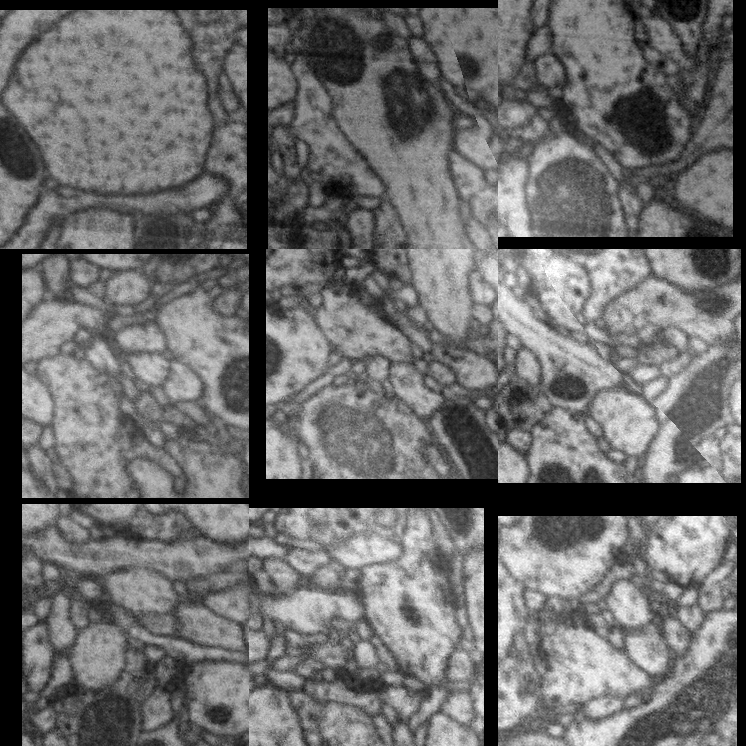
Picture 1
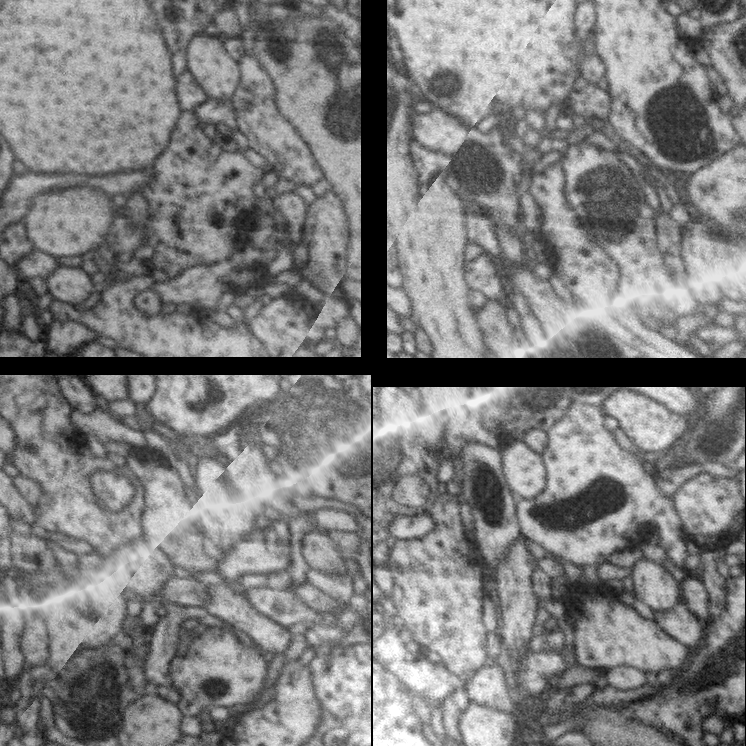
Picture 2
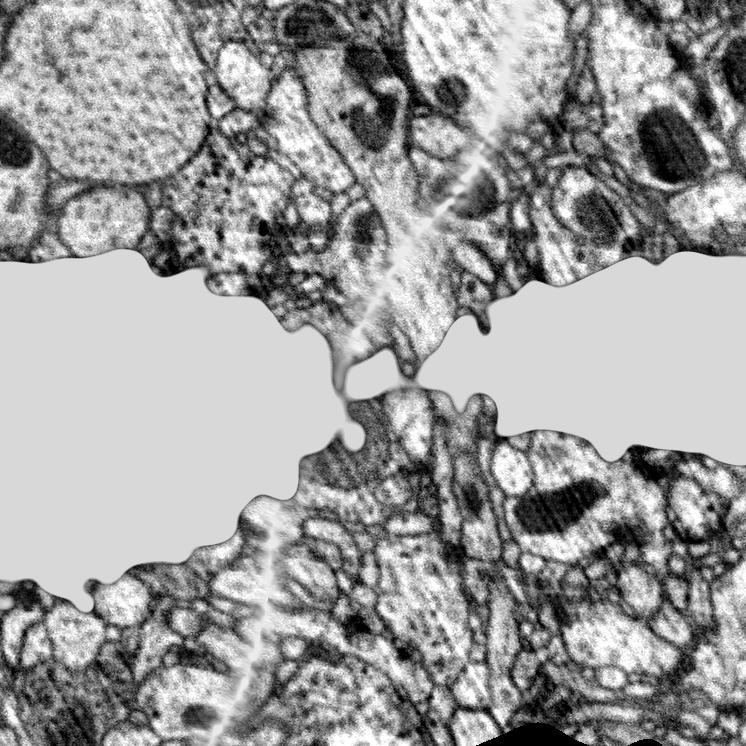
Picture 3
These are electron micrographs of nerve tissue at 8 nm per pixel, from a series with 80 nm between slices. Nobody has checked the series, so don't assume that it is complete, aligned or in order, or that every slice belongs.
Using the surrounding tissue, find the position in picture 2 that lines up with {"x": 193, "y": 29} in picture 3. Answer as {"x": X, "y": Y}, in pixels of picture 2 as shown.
{"x": 163, "y": 23}

